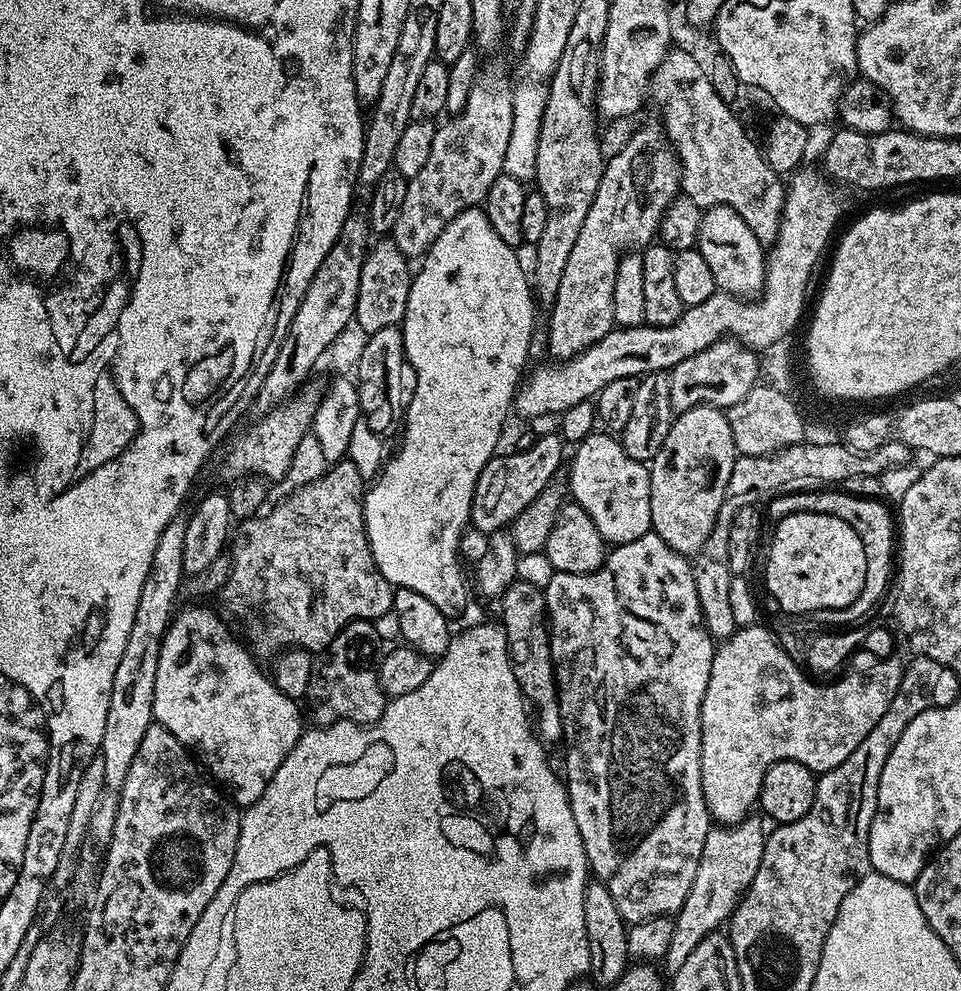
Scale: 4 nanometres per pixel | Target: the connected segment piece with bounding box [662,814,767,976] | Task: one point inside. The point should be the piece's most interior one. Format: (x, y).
(732, 853)

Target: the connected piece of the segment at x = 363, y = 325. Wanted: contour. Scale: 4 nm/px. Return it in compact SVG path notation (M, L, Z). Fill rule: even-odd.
M380 238L369 247L362 262L362 278L358 278L358 302L356 303L355 327L360 327L364 334L386 330L386 326L403 325L406 314L406 302L410 298L410 286L414 268L409 257L398 250L391 238Z

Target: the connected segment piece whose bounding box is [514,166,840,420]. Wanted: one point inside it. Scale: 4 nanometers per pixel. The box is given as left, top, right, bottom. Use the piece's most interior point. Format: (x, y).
(811, 210)

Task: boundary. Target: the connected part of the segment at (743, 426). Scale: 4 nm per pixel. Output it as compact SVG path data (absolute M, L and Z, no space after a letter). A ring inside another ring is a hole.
M760 382L750 390L750 394L746 394L746 398L742 398L742 402L727 409L730 434L734 434L734 446L739 455L770 456L803 441L806 420L800 417L790 397L788 392L779 392Z

